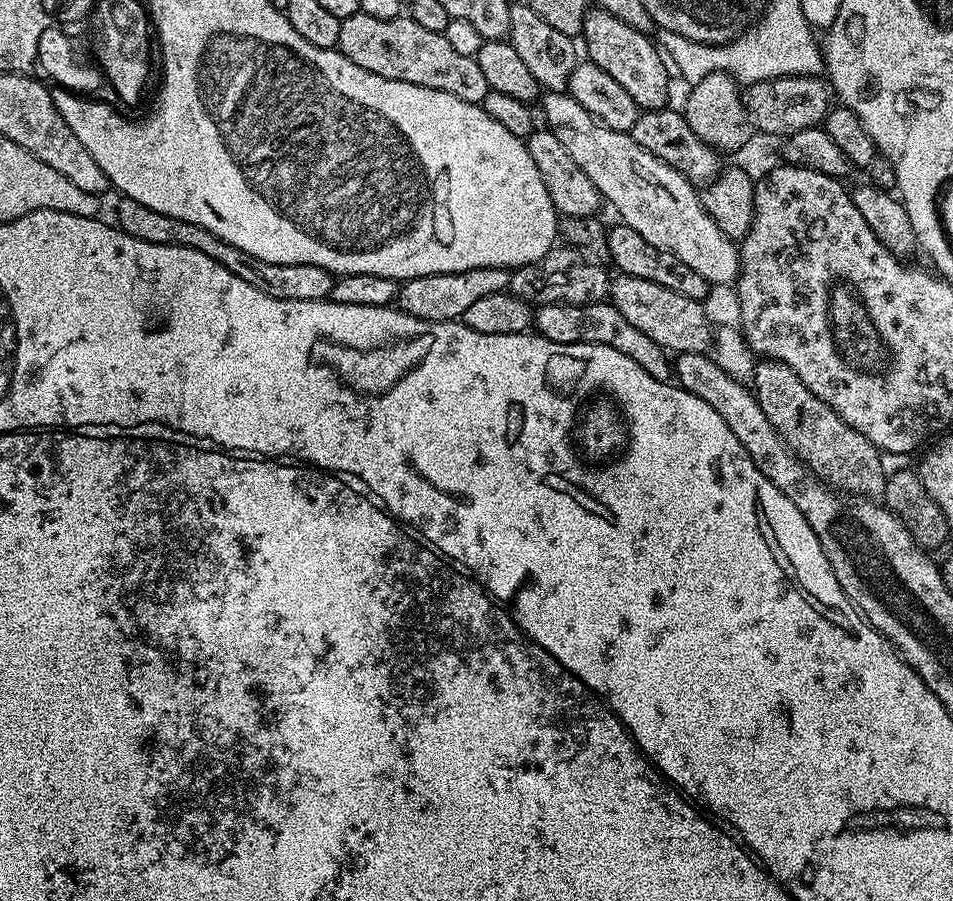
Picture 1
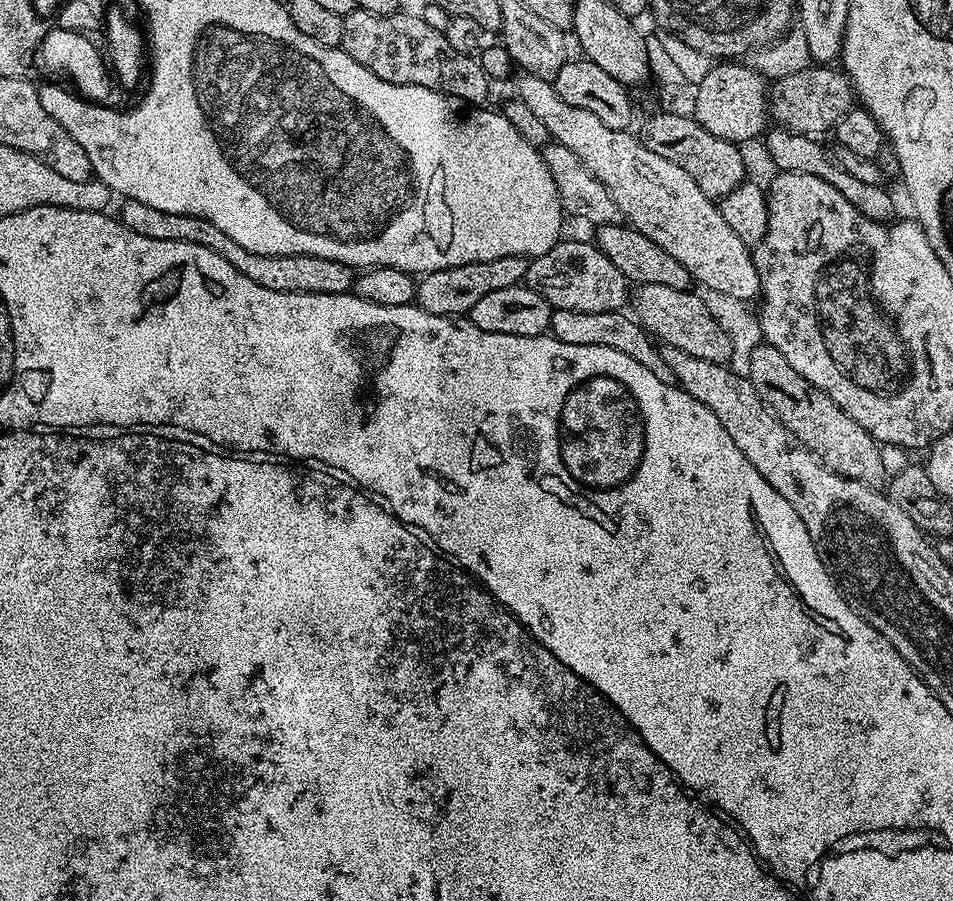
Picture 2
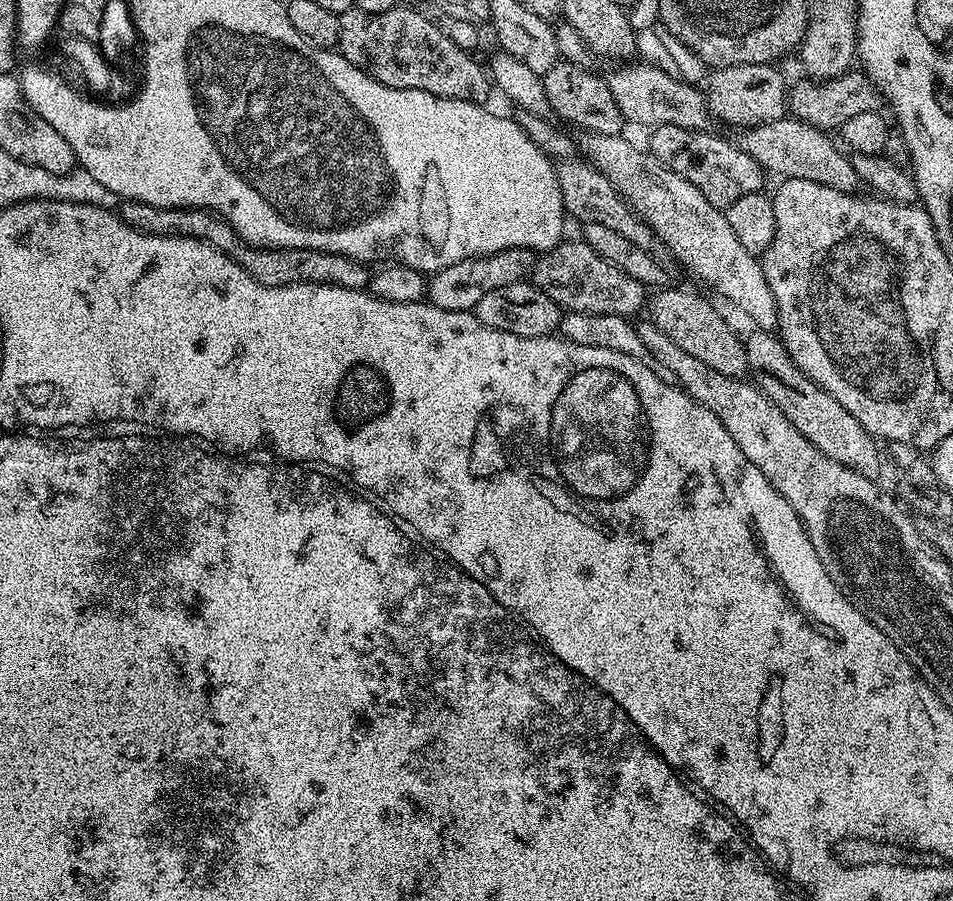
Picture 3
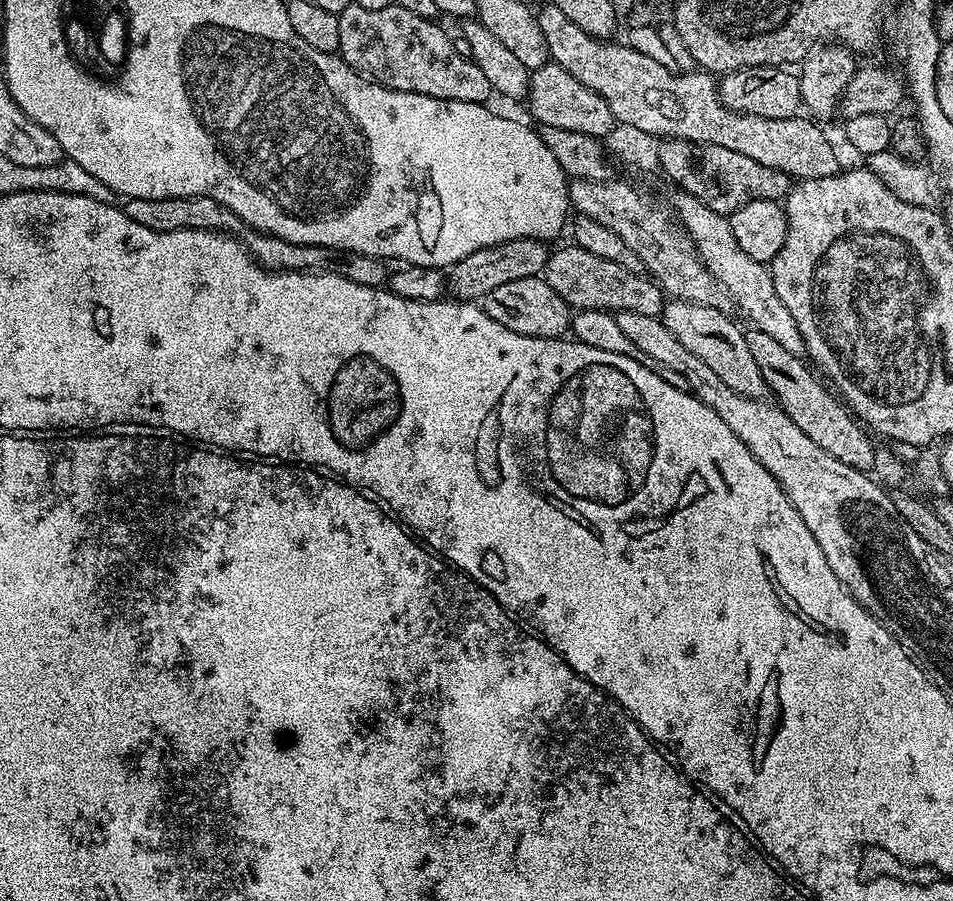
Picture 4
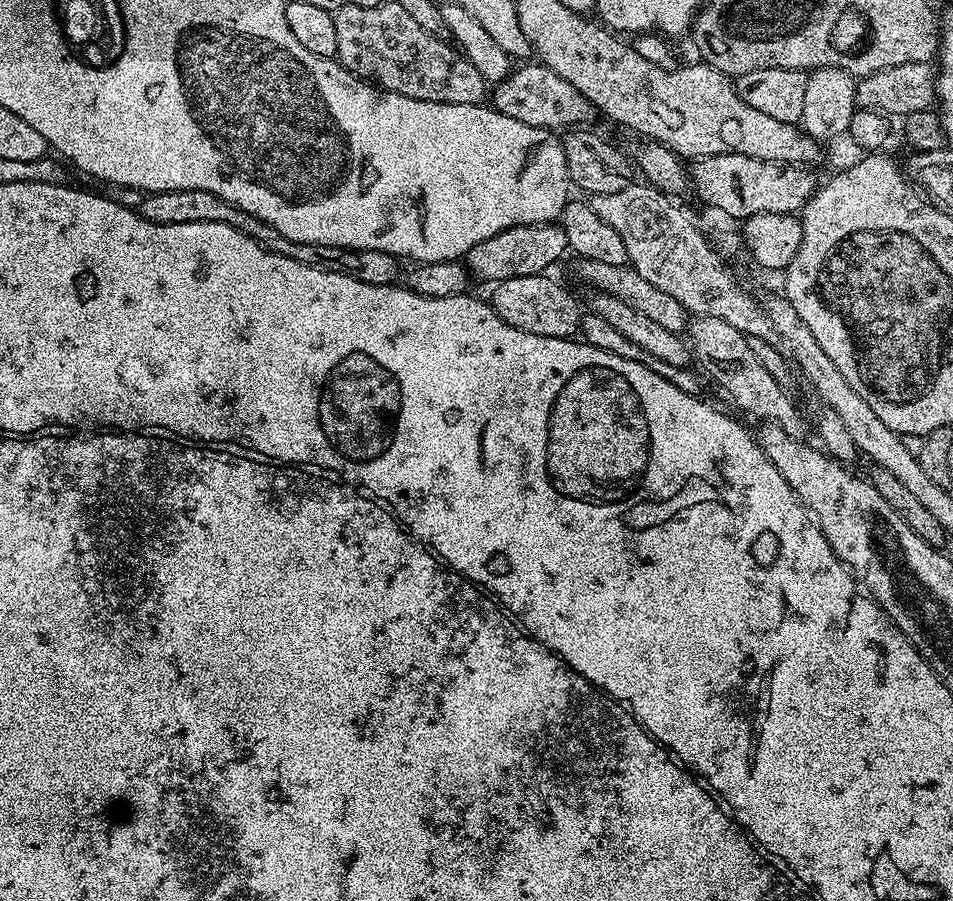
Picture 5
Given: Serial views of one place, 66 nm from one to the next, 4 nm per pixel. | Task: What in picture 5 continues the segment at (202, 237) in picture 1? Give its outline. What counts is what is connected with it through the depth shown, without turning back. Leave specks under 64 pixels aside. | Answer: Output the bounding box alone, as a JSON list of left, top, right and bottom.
[140,190,401,286]

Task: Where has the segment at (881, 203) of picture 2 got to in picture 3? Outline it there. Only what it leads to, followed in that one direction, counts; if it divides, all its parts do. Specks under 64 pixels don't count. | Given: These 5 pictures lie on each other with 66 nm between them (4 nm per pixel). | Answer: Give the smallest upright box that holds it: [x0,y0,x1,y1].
[739,118,861,193]

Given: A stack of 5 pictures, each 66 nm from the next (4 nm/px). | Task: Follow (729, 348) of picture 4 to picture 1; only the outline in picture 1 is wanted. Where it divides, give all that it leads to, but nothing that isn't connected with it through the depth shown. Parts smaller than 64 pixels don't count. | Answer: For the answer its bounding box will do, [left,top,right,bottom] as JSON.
[610,275,714,353]

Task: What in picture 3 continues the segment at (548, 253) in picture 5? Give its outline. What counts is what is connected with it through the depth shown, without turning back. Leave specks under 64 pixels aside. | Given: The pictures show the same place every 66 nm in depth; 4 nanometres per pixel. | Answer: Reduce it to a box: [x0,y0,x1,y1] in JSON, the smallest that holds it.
[427,248,537,312]

